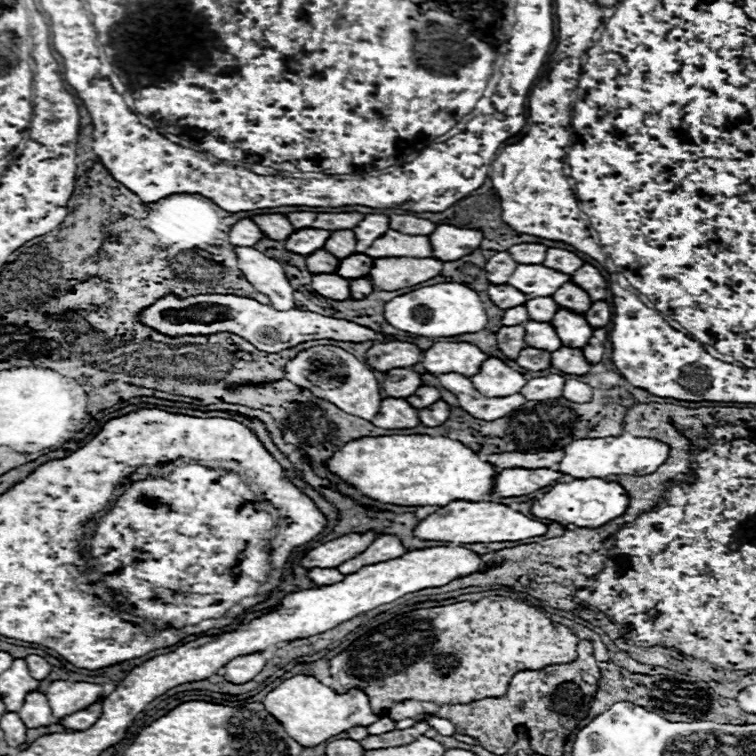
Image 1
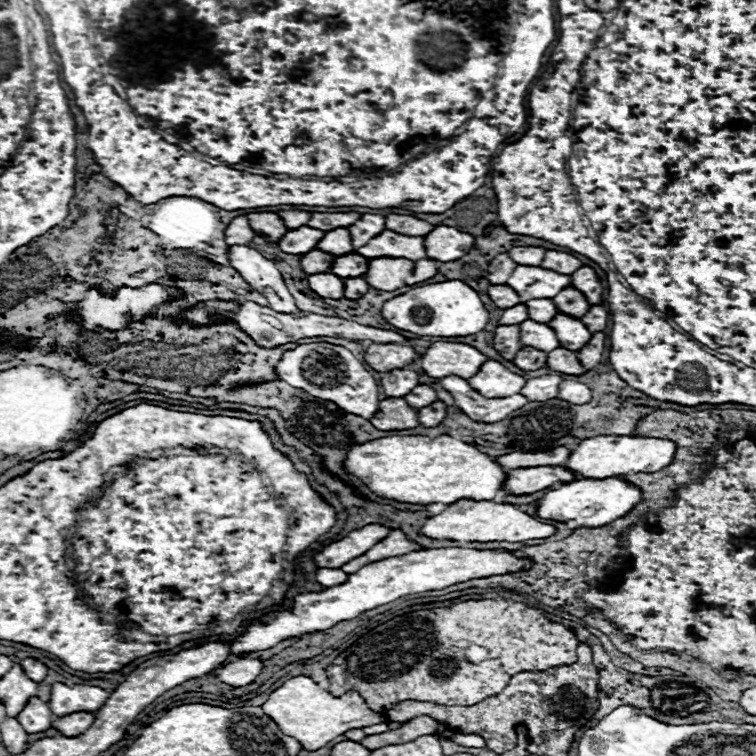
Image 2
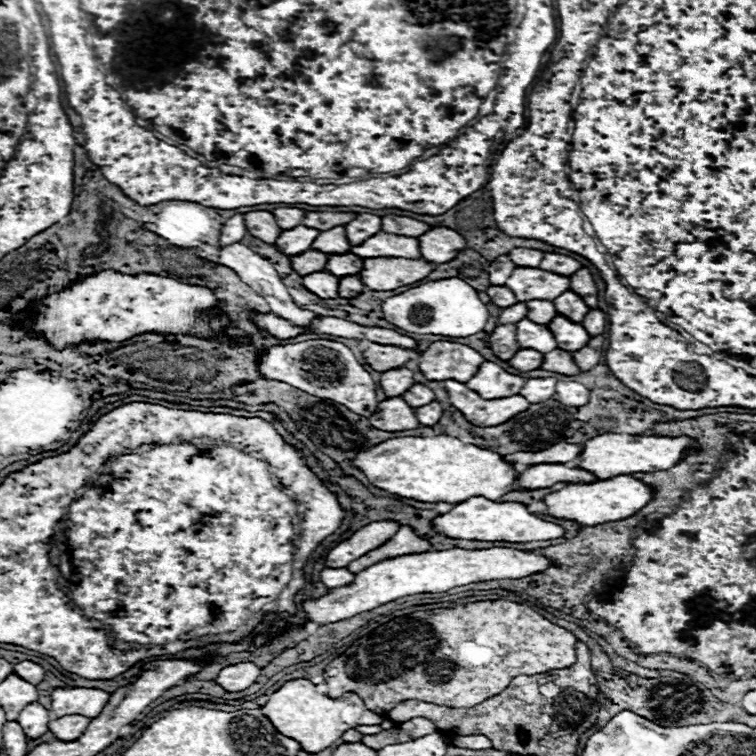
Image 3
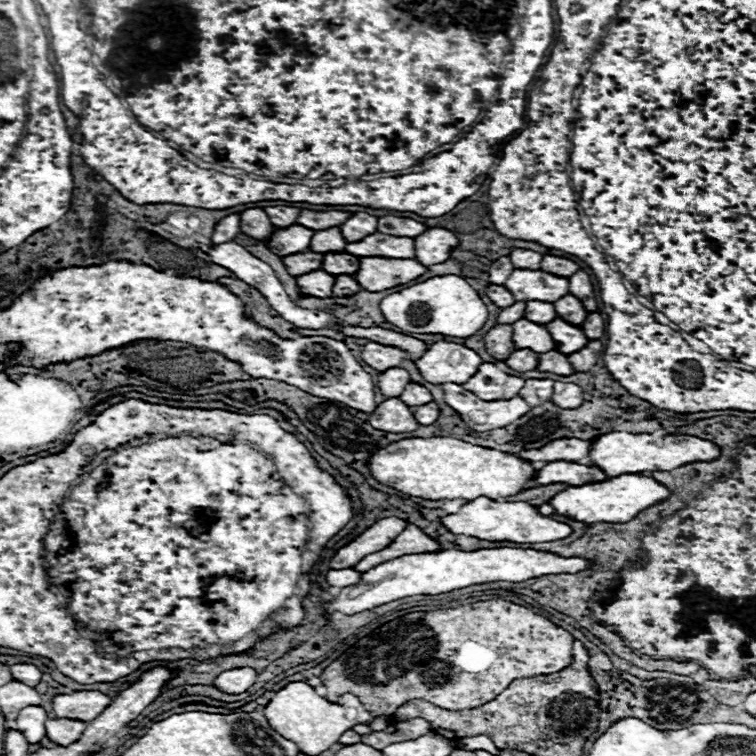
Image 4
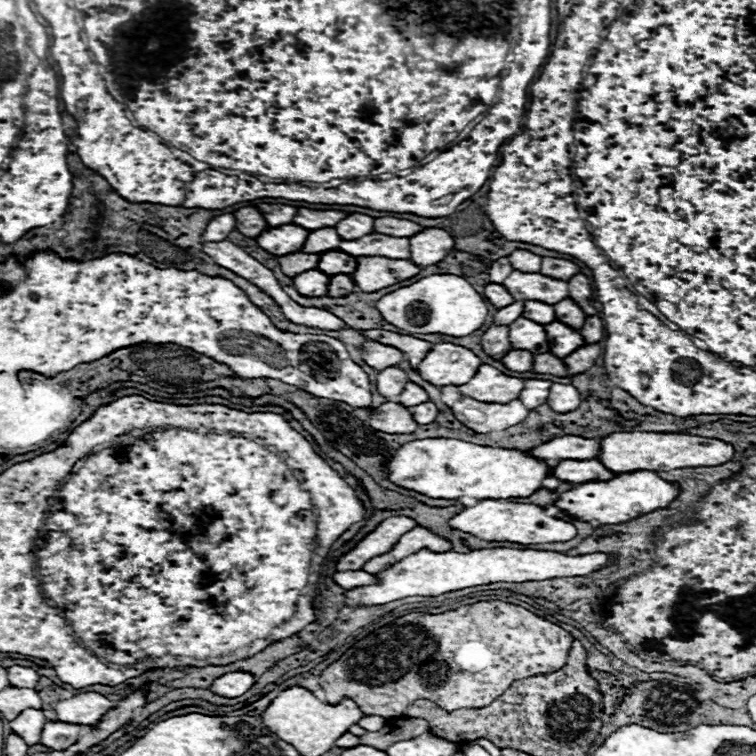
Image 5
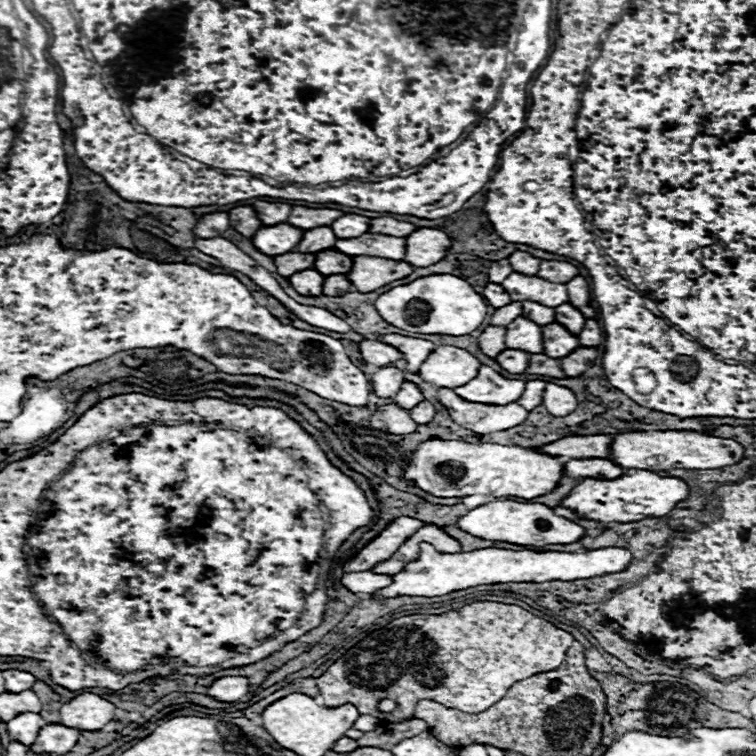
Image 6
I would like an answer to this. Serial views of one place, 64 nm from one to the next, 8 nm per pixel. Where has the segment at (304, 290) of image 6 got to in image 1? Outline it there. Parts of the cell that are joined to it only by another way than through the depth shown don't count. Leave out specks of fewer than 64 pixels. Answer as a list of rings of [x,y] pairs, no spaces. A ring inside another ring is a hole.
[[[314,274],[312,288],[324,298],[332,298],[332,300],[350,298],[350,280],[338,274]]]

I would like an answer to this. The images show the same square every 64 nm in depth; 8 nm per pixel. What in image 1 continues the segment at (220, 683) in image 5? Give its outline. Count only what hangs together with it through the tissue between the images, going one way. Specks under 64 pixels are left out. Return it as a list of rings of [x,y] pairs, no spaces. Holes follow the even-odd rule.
[[[252,652],[252,654],[236,656],[234,660],[230,660],[224,666],[224,678],[230,680],[232,684],[250,682],[256,674],[262,672],[266,662],[268,662],[268,658],[266,658],[264,652]]]

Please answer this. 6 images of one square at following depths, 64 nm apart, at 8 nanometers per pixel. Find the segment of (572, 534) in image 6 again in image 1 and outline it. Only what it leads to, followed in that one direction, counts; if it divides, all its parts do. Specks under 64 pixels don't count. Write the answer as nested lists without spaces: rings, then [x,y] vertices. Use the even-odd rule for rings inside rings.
[[[454,500],[440,508],[440,512],[434,512],[426,516],[418,526],[414,528],[414,538],[418,540],[438,540],[438,542],[454,542],[454,544],[474,544],[474,542],[518,542],[532,536],[542,536],[546,532],[546,526],[526,518],[524,514],[494,502],[466,502],[466,500]]]

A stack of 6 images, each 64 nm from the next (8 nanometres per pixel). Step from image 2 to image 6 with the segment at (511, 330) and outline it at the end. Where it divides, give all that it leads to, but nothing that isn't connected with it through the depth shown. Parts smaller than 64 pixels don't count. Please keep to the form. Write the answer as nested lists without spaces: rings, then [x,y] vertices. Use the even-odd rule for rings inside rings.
[[[488,326],[480,338],[478,338],[478,344],[480,344],[480,350],[494,358],[498,356],[502,350],[506,350],[506,328],[504,326]]]

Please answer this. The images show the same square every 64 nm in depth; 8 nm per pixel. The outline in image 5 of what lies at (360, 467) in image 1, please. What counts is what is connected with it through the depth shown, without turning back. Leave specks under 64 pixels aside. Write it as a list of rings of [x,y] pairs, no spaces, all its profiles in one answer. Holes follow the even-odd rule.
[[[426,438],[406,442],[398,450],[394,450],[384,466],[388,470],[388,480],[396,486],[444,500],[456,500],[460,496],[478,500],[528,496],[542,486],[542,480],[550,472],[550,466],[546,462],[526,456],[520,450],[476,446],[454,438]]]

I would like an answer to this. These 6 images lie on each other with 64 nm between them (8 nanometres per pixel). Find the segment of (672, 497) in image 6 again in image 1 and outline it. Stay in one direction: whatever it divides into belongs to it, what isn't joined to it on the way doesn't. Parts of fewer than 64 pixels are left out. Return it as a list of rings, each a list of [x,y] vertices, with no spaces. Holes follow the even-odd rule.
[[[588,478],[588,480],[572,480],[556,484],[550,492],[544,494],[542,500],[534,502],[532,514],[538,518],[548,518],[560,524],[574,524],[586,528],[598,528],[612,518],[618,518],[628,508],[628,492],[614,482],[606,482],[602,478]]]

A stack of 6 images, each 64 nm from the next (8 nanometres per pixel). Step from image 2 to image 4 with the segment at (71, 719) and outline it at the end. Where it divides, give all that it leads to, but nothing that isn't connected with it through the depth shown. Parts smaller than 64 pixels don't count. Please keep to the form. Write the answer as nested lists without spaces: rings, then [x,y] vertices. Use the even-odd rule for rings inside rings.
[[[54,720],[46,721],[46,736],[62,746],[72,744],[74,740],[78,740],[82,736],[82,732],[86,730],[86,722],[82,720]]]

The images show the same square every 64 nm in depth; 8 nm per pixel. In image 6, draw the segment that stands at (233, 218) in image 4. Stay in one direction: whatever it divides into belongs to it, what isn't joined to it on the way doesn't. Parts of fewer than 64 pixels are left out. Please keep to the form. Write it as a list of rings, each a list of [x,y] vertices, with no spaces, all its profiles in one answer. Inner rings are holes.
[[[214,212],[210,216],[204,216],[194,232],[198,238],[216,238],[222,236],[222,232],[226,232],[228,228],[230,228],[228,212]]]

